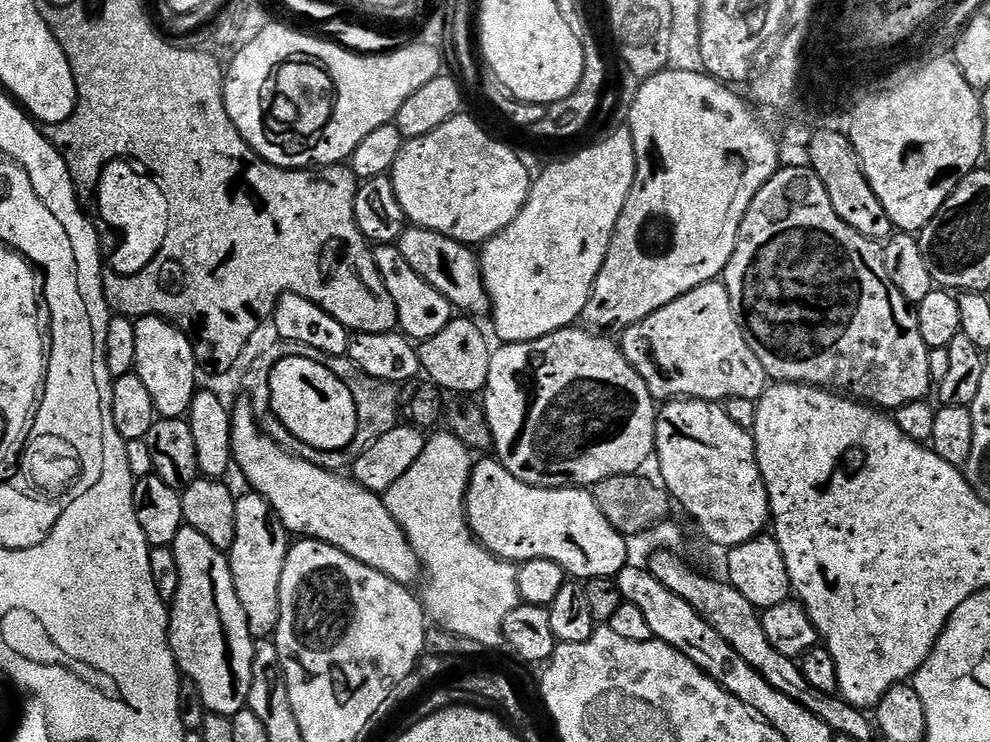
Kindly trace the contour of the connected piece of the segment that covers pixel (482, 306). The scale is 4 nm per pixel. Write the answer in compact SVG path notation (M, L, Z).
M410 226L399 237L396 247L406 258L407 264L427 283L443 294L455 309L459 311L461 309L464 311L461 313L478 318L491 311L491 300L484 288L484 277L480 272L479 261L467 245L459 244L437 232Z

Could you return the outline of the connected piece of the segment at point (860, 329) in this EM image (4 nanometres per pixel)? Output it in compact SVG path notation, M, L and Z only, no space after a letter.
M781 167L779 172L775 172L764 183L762 190L758 190L758 194L752 199L742 218L740 233L736 239L736 249L730 262L724 267L722 283L724 289L730 294L730 302L740 317L740 323L744 325L744 337L748 340L750 350L754 350L754 354L758 354L758 362L762 362L766 374L773 381L786 384L806 384L831 390L857 402L863 402L877 410L901 408L915 400L925 399L931 388L933 391L932 360L928 357L931 356L930 349L926 346L920 333L917 313L904 299L903 294L892 285L890 274L886 274L881 245L877 241L868 239L867 236L858 234L836 213L830 202L830 194L826 190L826 186L811 167Z

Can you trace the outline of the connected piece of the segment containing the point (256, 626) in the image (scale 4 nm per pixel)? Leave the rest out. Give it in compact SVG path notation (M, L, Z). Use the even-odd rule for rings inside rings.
M246 492L246 495L239 495L235 504L235 538L228 550L228 566L232 568L235 595L246 609L248 626L251 636L256 640L268 636L271 637L276 630L277 620L280 617L280 580L282 566L290 547L287 535L283 532L276 532L274 525L274 513L269 504L260 495L253 492Z

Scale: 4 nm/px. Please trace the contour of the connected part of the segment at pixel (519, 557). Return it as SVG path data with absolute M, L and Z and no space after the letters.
M489 458L475 465L464 494L464 515L472 535L493 556L513 565L521 566L532 559L549 559L564 568L569 577L580 582L600 580L603 576L615 578L623 568L629 567L629 542L614 525L604 517L597 504L597 497L582 488L535 488L523 484L500 465L499 460Z

